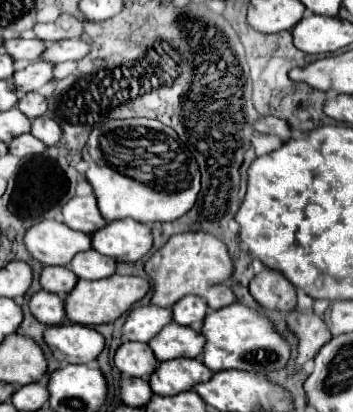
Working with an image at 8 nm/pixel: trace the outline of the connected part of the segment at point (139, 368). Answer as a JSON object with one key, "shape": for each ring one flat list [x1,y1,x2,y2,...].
{"shape":[[128,341,118,347,118,351,114,355,114,365,118,367,118,371,122,375,148,379,150,373,156,369,158,361,148,343]]}

